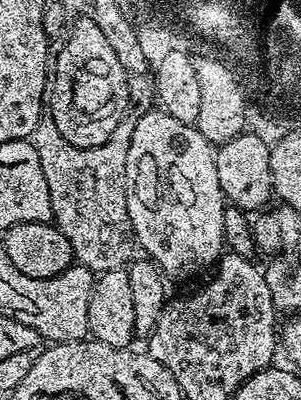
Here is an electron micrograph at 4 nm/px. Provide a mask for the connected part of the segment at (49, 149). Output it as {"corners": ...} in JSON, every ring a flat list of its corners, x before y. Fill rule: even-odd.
{"corners":[[52,117,41,118,30,136,30,142,38,153,38,161,42,161,42,175,46,177,46,187,50,189,55,226,60,228,66,241,70,241,75,262,93,273,127,268,138,251,136,234,130,225,128,212,128,141,129,136,120,133,101,147,75,148,62,137]]}

